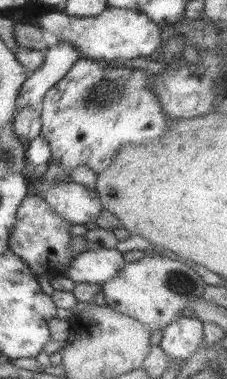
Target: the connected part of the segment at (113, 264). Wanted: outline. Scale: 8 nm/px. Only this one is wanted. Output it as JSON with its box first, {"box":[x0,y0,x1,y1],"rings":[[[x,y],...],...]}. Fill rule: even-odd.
{"box":[67,249,126,285],"rings":[[[96,249],[80,252],[67,269],[67,277],[75,283],[96,283],[104,285],[114,279],[126,261],[118,249]]]}

